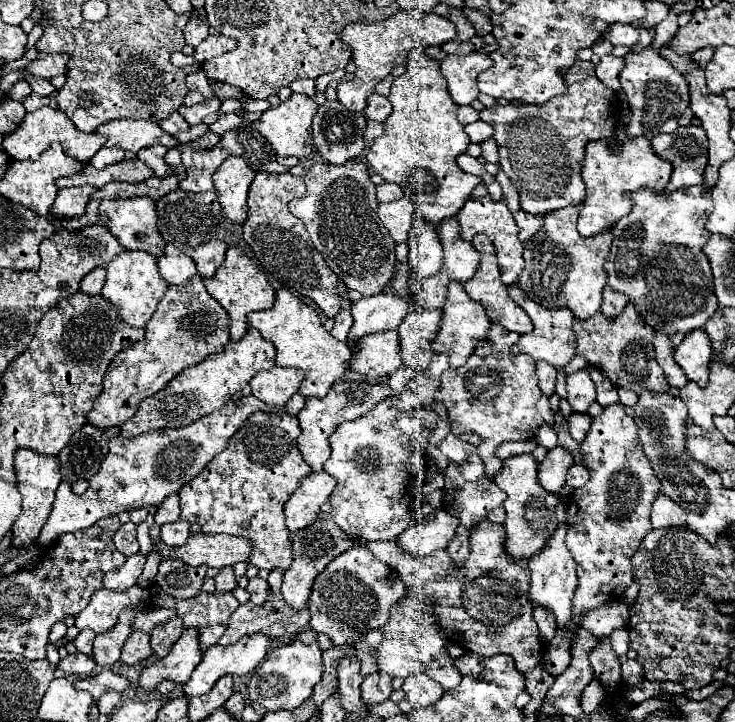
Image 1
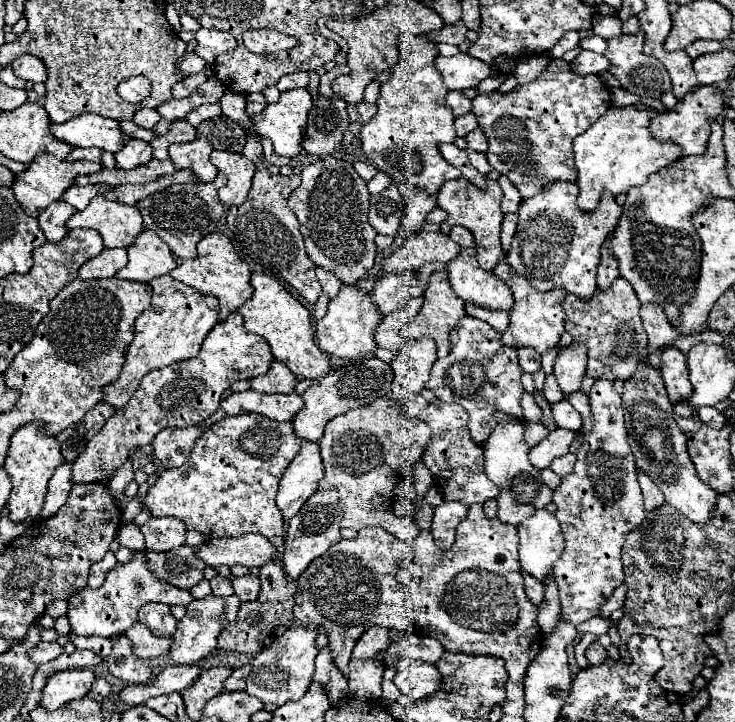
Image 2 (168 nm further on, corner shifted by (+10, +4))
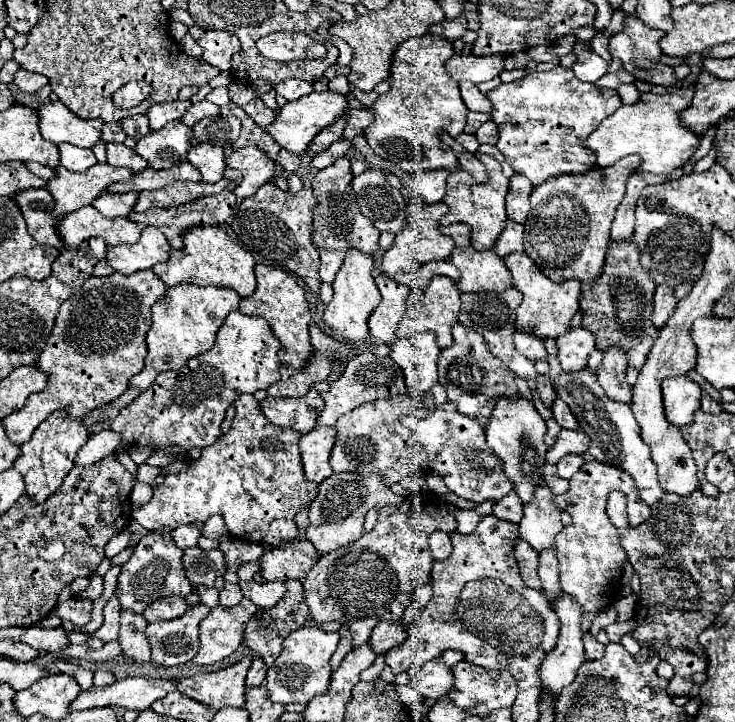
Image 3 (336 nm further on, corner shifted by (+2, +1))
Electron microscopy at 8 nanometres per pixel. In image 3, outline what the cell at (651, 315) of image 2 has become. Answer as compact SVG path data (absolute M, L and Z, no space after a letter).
M660 287L656 289L654 295L654 313L652 313L652 323L660 329L664 327L664 323L672 317L672 311L676 311L676 297L674 297L674 289L672 287Z

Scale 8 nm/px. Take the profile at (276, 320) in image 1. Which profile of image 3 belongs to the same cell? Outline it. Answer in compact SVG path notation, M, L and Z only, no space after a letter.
M256 265L254 273L256 273L256 281L258 281L256 291L250 297L242 297L238 311L246 313L246 315L264 317L270 323L272 333L280 341L278 359L282 363L288 363L288 365L298 367L298 369L304 367L310 353L312 353L310 335L308 335L308 325L312 323L312 315L308 309L304 289L296 283L296 279L290 273L286 273L282 269L274 269L268 265Z

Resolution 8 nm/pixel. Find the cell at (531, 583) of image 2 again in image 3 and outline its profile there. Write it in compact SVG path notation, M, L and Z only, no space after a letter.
M518 539L518 543L514 543L514 557L520 567L520 575L522 575L524 583L532 589L542 589L542 583L538 577L538 553L532 551L532 547L528 547L528 543Z

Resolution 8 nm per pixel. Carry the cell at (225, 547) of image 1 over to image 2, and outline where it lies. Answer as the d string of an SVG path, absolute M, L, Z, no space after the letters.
M244 534L232 538L212 538L204 540L196 548L196 558L206 562L206 566L264 566L272 562L274 546L260 534Z

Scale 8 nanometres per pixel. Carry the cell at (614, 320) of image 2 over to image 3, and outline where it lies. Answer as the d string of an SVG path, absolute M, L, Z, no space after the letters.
M622 239L620 243L610 241L604 273L596 283L582 283L582 327L594 333L596 347L606 351L610 345L622 345L626 349L628 363L640 369L658 335L658 329L652 327L654 291L656 283L652 283L652 275L640 267L640 251L636 243L632 239Z

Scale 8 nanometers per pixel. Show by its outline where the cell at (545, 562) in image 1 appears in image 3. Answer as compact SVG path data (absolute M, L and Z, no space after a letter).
M538 483L530 503L524 503L524 517L518 523L520 537L536 551L554 547L554 537L560 533L560 509L546 483Z

